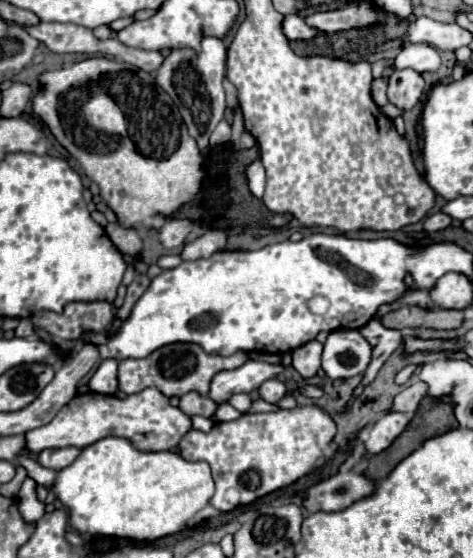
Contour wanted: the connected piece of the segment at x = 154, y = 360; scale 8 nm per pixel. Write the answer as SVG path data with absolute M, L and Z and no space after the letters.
M175 342L175 344L167 344L163 348L157 348L155 352L151 352L147 358L135 360L135 358L127 358L119 362L119 370L117 370L117 378L119 378L119 390L125 394L137 394L149 386L155 386L157 390L161 390L165 396L183 396L191 390L207 396L209 392L209 382L211 378L221 372L221 370L233 370L239 368L241 364L245 364L249 360L249 356L245 352L235 352L227 358L217 356L217 354L207 354L203 352L203 348L199 344L187 344L187 342Z

